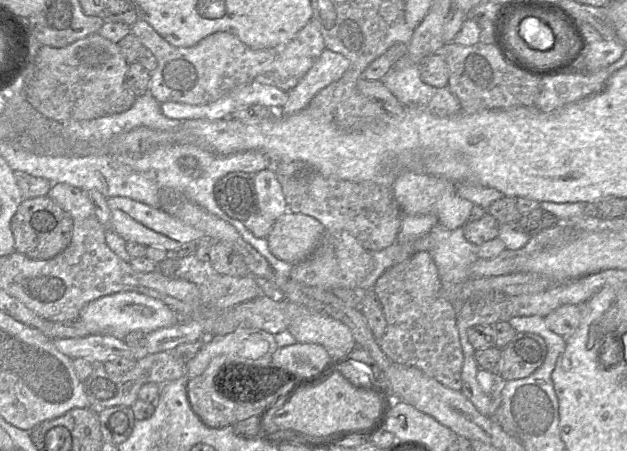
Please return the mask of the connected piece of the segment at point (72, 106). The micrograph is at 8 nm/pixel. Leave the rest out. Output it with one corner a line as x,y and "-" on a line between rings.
98,32
63,48
40,46
31,79
26,82
26,100
44,117
55,122
92,120
125,112
136,100
125,85
128,65
119,46
102,37

